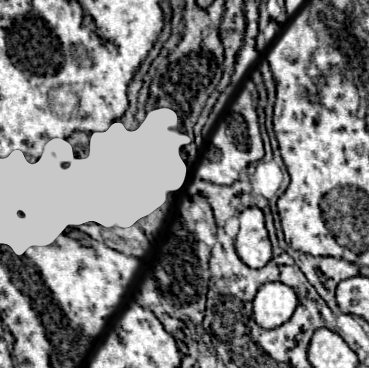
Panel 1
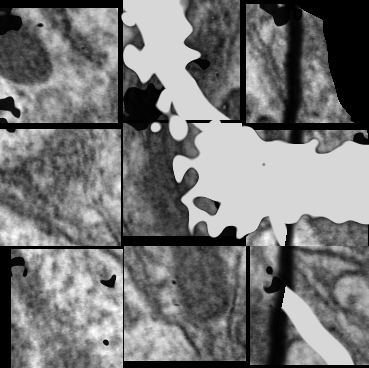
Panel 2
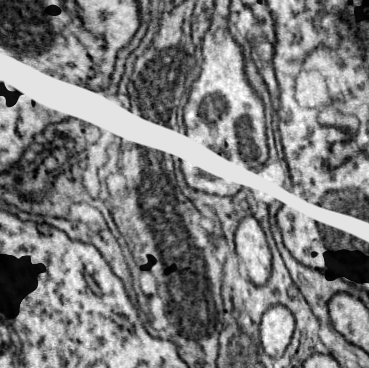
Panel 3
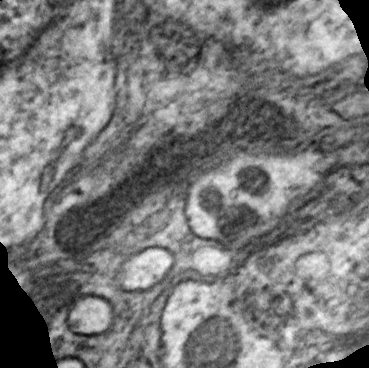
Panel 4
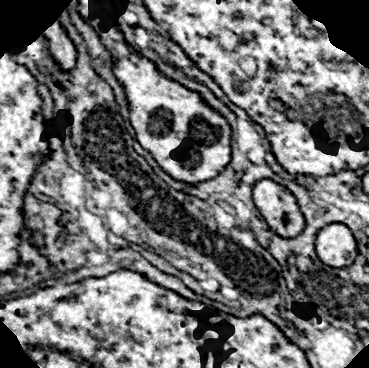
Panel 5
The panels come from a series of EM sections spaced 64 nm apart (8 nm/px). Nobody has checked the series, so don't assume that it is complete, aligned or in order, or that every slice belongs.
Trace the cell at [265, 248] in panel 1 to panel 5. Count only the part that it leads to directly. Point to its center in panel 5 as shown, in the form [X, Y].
[281, 209]

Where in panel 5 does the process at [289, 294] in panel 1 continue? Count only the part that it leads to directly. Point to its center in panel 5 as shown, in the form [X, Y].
[336, 245]

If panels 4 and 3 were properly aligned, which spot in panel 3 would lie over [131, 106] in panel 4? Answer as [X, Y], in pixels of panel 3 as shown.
[89, 220]

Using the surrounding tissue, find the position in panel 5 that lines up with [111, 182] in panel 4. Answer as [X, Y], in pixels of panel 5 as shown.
[201, 256]

